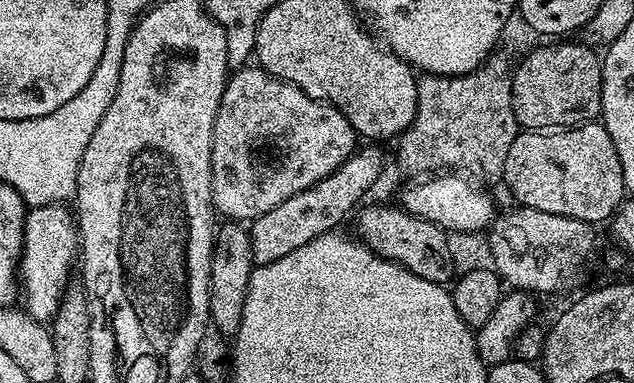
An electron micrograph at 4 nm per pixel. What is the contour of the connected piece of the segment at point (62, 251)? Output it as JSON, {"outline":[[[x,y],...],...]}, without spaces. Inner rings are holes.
{"outline":[[[64,204],[38,205],[30,208],[25,214],[25,234],[21,248],[21,263],[19,266],[19,289],[23,294],[23,308],[28,316],[42,323],[52,322],[65,300],[65,290],[70,288],[69,272],[74,272],[75,262],[79,257],[79,234],[74,214],[65,210]]]}

